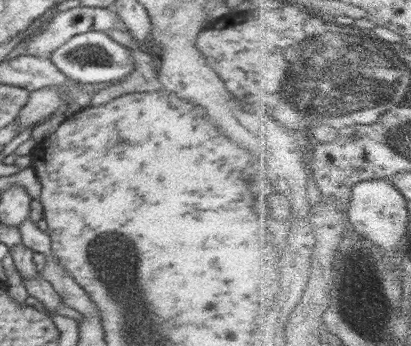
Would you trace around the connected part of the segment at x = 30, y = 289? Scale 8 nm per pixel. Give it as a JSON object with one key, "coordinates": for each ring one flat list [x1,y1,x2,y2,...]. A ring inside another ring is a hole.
{"coordinates":[[41,275,36,279,25,279,23,280,26,286,28,296,34,297,39,300,48,311,56,315,62,315,63,317,70,317,80,323,82,317,78,315,78,311,66,306,58,291,46,281]]}

